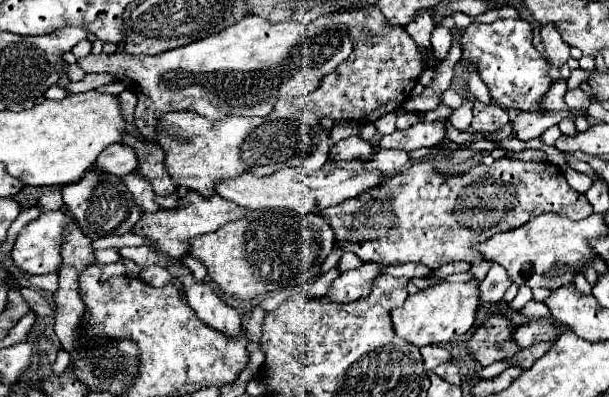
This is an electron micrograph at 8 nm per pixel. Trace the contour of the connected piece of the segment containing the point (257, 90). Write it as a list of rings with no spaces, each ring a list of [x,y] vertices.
[[[249,16],[241,22],[225,28],[219,34],[213,34],[209,38],[191,42],[189,46],[175,48],[161,52],[157,56],[133,56],[127,52],[115,52],[111,56],[105,54],[89,54],[85,58],[79,58],[79,68],[85,70],[85,74],[93,72],[109,72],[117,76],[135,96],[137,96],[137,108],[135,108],[135,124],[143,138],[149,142],[159,142],[155,132],[155,122],[161,116],[161,112],[171,110],[193,110],[209,120],[219,120],[231,114],[241,116],[267,116],[279,96],[307,96],[317,88],[317,82],[335,70],[343,60],[349,58],[353,52],[353,36],[345,24],[339,24],[337,28],[319,28],[313,22],[301,24],[297,20],[289,22],[277,22],[271,24],[261,16]]]

